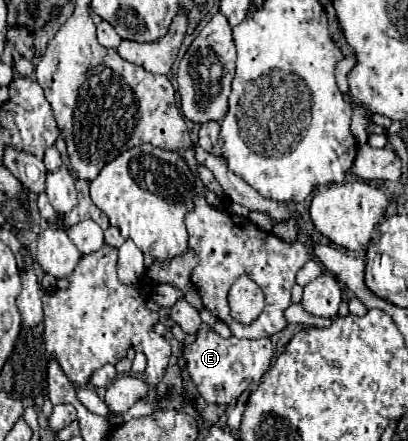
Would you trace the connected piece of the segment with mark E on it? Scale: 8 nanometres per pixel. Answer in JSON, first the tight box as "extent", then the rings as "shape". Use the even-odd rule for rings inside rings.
{"extent":[184,331,274,405],"shape":[[[198,331],[196,341],[190,345],[184,345],[184,357],[188,359],[188,369],[192,383],[196,385],[198,393],[206,403],[216,405],[230,405],[236,401],[252,383],[258,383],[260,377],[266,373],[266,369],[272,363],[274,349],[268,337],[264,339],[238,339],[228,337],[222,339],[214,331]]]}

